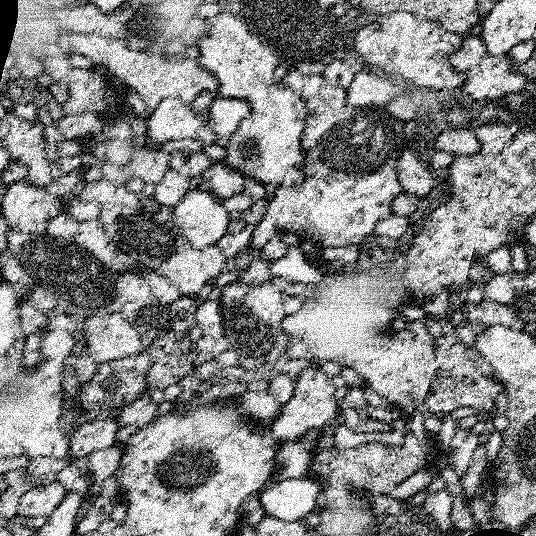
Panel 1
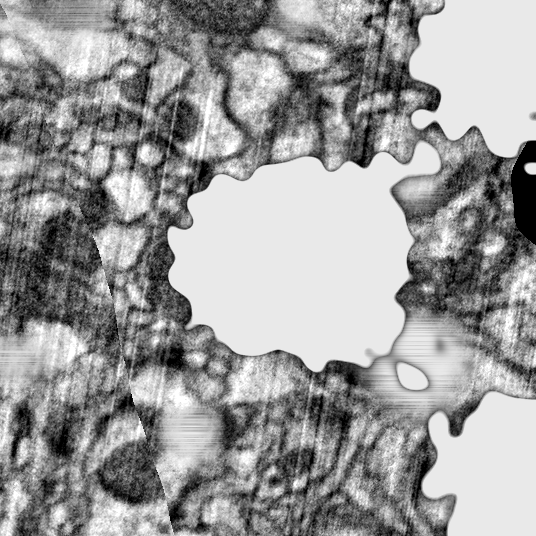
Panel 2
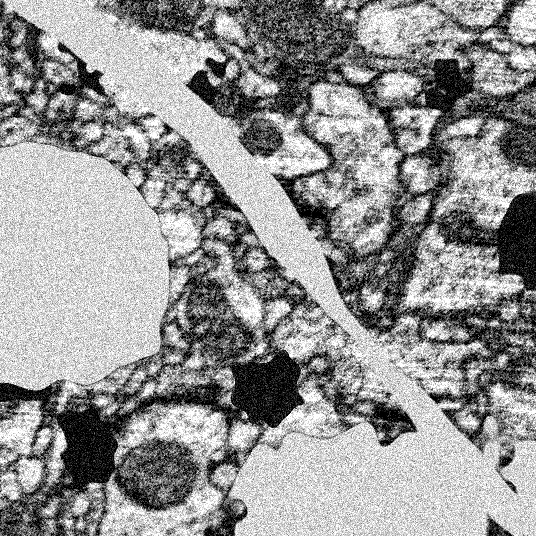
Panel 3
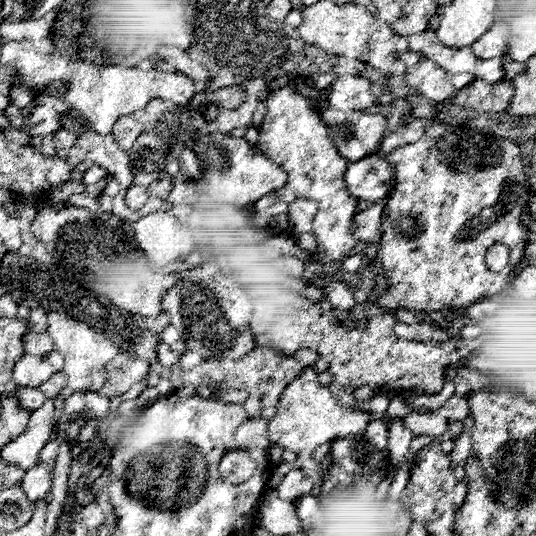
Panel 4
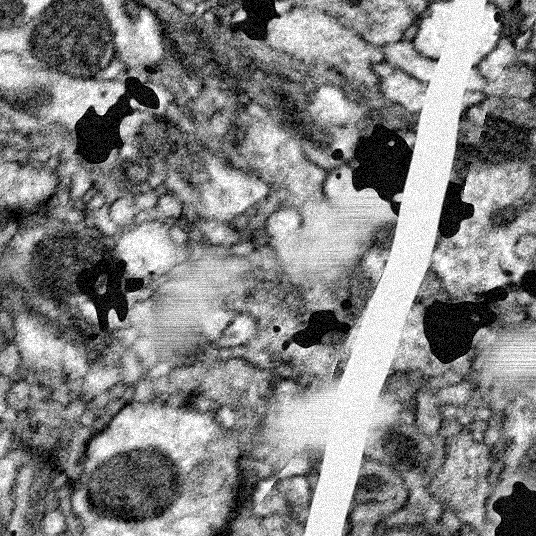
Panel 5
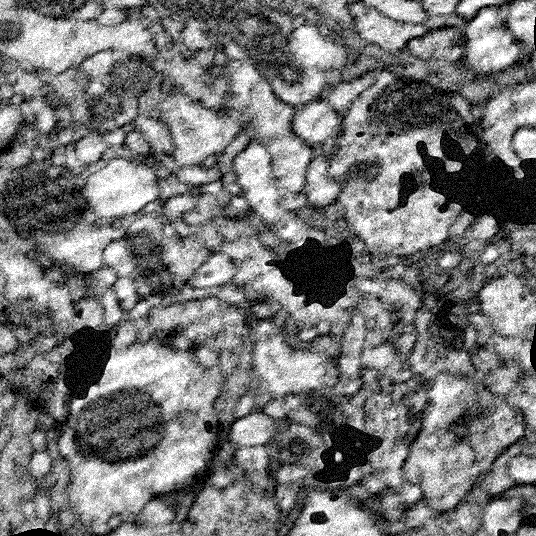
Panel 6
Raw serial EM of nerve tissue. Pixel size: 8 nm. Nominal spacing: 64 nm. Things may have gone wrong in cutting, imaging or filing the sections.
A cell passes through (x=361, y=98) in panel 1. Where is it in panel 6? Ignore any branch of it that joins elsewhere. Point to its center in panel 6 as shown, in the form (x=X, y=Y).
(x=310, y=50)

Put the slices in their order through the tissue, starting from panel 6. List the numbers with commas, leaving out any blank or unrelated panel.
6, 5, 4, 3, 2, 1

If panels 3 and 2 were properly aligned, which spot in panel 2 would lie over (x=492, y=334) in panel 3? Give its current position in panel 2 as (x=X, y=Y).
(x=427, y=299)

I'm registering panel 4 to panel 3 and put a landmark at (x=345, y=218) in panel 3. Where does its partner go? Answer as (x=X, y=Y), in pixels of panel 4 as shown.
(x=298, y=237)

